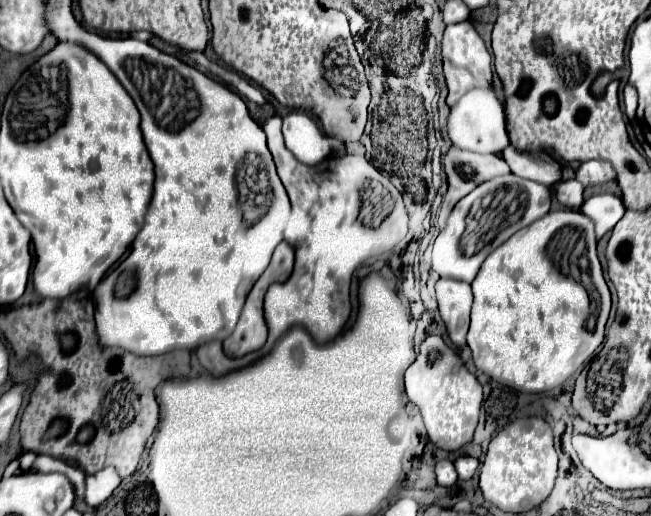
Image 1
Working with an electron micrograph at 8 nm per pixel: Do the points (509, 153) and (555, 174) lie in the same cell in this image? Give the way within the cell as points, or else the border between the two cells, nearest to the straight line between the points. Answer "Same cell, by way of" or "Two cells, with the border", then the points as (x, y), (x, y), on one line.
Same cell, by way of (532, 166)

